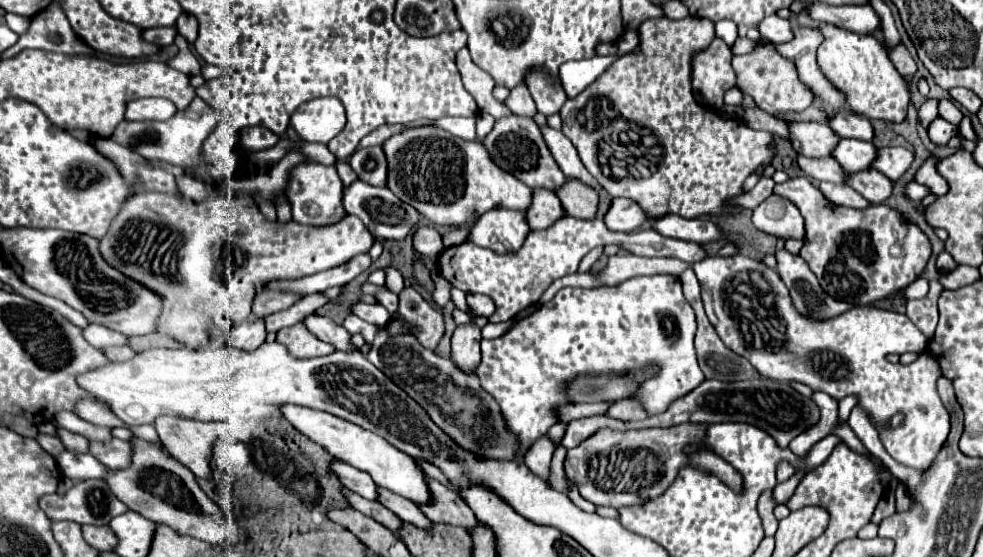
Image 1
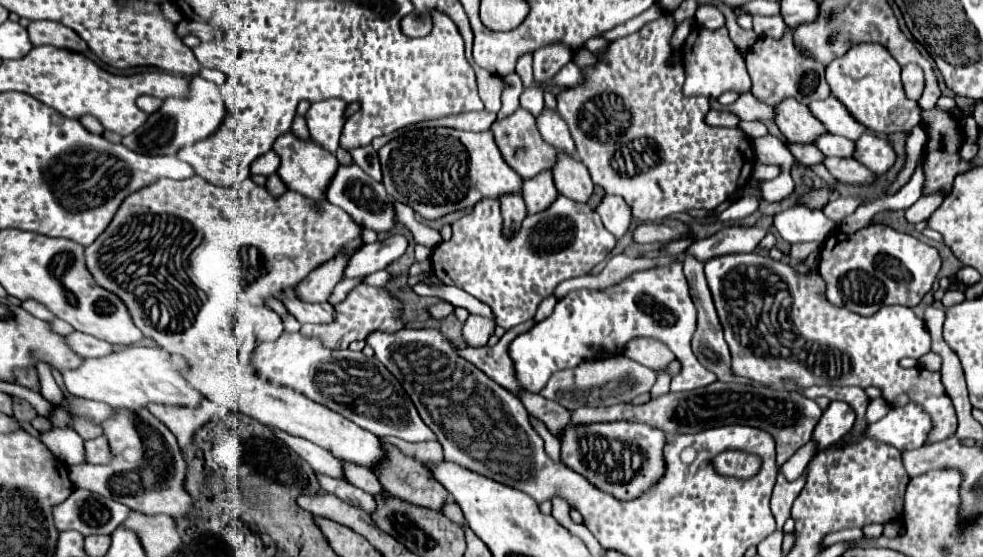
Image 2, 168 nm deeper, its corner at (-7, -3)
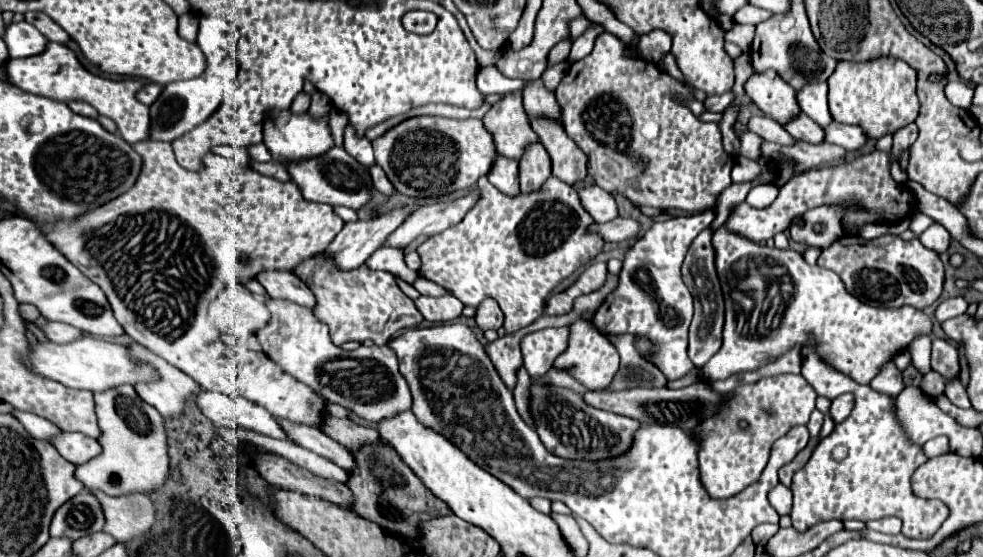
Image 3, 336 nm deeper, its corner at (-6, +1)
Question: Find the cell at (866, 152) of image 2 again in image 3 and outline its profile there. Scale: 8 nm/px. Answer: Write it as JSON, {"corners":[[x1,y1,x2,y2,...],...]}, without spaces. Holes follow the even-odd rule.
{"corners":[[831,122,829,126,823,128,823,132,825,132,825,142,843,146,845,150,857,150,867,142,867,136,863,136,863,130,849,124]]}

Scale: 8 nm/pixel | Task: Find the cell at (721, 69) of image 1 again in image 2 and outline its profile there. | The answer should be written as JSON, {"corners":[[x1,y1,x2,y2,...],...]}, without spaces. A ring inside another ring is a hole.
{"corners":[[694,28,684,42,684,62,686,62,686,82,682,92,686,96,706,96,706,98,718,98,724,92,750,92,750,76,744,64,742,54,734,46,734,42,728,38,726,28,718,30,706,30,706,28]]}

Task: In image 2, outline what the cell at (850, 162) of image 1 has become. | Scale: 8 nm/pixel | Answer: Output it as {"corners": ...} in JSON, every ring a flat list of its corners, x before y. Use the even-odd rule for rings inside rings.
{"corners":[[826,134,826,138,820,138,816,146,824,152,824,156,836,156,836,158,854,158,856,144,848,138]]}

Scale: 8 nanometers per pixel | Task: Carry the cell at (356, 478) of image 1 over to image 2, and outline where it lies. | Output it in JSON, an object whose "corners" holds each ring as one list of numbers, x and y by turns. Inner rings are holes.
{"corners":[[274,428,274,434,280,436,280,440,284,440,296,454,300,454,316,472,320,474,326,474,326,476,332,476,332,478,340,478,340,480,346,480,346,474,344,474,344,464,334,458,328,450,304,440,304,438,296,438,296,436,290,436,278,428]]}

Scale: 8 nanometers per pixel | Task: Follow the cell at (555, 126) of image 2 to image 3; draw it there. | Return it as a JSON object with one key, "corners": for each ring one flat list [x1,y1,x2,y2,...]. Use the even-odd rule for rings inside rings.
{"corners":[[529,80,523,88,523,108,529,116,547,116,551,120,559,118,559,104,555,94,543,86,543,80]]}

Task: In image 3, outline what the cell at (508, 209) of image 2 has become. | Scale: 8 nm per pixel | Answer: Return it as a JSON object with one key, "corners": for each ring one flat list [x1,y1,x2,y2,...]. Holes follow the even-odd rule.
{"corners":[[497,154,487,178,495,188,503,190,505,194,519,194,519,178,517,178,517,160,515,158]]}

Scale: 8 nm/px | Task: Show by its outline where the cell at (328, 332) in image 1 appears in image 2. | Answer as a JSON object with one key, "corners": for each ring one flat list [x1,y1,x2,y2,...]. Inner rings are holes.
{"corners":[[292,290,280,298,288,312,300,322,300,324,330,324,334,320,334,308,324,302,324,304,308,304,308,302,296,302,296,296]]}

